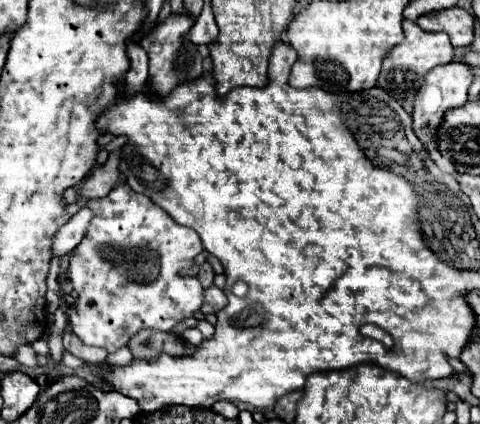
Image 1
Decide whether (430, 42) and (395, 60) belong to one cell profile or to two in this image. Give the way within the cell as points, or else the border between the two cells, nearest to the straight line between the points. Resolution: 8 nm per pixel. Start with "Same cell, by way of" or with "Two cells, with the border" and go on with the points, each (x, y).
Same cell, by way of (412, 53)

